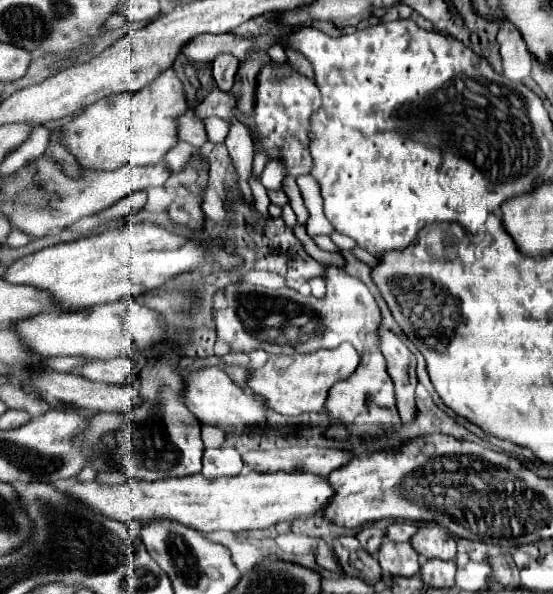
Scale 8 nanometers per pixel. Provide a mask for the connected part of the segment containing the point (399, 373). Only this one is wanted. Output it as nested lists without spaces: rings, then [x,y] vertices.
[[[380,329],[380,335],[382,335],[380,349],[382,349],[384,357],[386,357],[388,373],[390,373],[392,381],[394,381],[394,389],[396,389],[396,405],[398,405],[402,421],[406,425],[410,425],[418,417],[416,397],[414,397],[414,389],[418,385],[416,357],[402,343],[402,339],[398,335],[394,335],[392,331]]]

